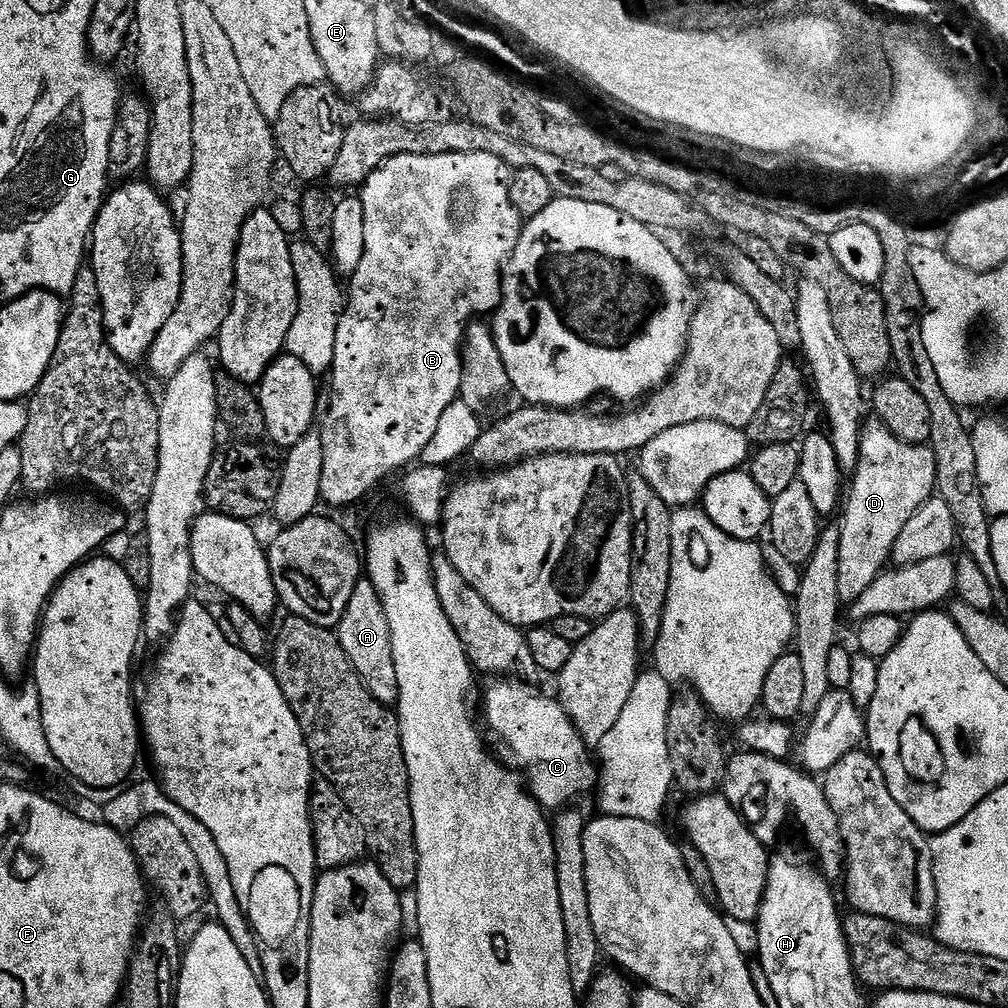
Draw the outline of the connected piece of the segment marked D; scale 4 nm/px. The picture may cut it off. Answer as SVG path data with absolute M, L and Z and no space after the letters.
M875 418L861 427L860 461L856 464L856 471L851 473L852 485L848 490L846 488L846 499L842 504L844 521L838 524L841 577L864 575L865 581L871 582L885 571L902 526L906 526L908 519L925 502L933 499L935 472L935 454L931 447L902 442Z

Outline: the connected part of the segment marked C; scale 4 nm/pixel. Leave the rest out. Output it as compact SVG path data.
M496 678L491 681L492 684L484 692L484 724L488 727L488 732L492 735L491 747L494 749L495 755L498 757L501 764L505 768L510 768L515 770L522 777L523 783L526 785L528 792L531 793L533 799L540 804L540 807L545 810L560 810L565 806L571 805L572 800L584 787L588 784L588 779L593 779L594 776L594 764L588 761L588 752L590 752L589 747L585 744L584 740L581 739L576 728L570 722L570 718L565 714L564 708L560 705L559 699L553 698L552 700L548 696L543 696L540 692L535 692L532 688L527 688L526 685L520 684L524 682L513 682L508 678Z

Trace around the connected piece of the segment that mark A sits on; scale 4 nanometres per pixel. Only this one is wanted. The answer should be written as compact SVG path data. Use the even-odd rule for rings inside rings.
M361 578L353 586L348 601L342 604L338 621L338 635L342 650L346 650L346 658L350 658L350 662L360 676L360 681L366 686L366 690L378 702L389 706L395 705L400 699L400 691L398 690L398 673L394 670L390 622L380 601L378 590L371 580Z

